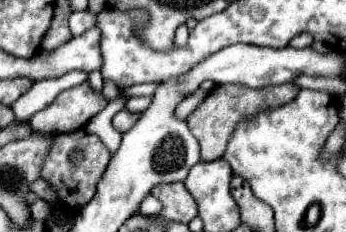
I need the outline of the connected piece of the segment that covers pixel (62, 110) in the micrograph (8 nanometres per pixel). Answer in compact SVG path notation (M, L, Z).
M88 82L64 90L44 110L30 118L30 126L40 134L66 134L82 130L90 118L104 110L108 98L102 92L94 92Z

